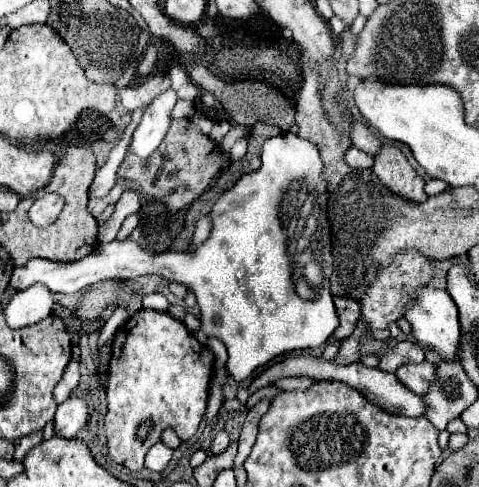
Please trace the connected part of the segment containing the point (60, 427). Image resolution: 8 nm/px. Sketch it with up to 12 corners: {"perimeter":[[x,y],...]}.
{"perimeter":[[69,397],[57,407],[55,435],[73,439],[89,417],[87,401]]}

